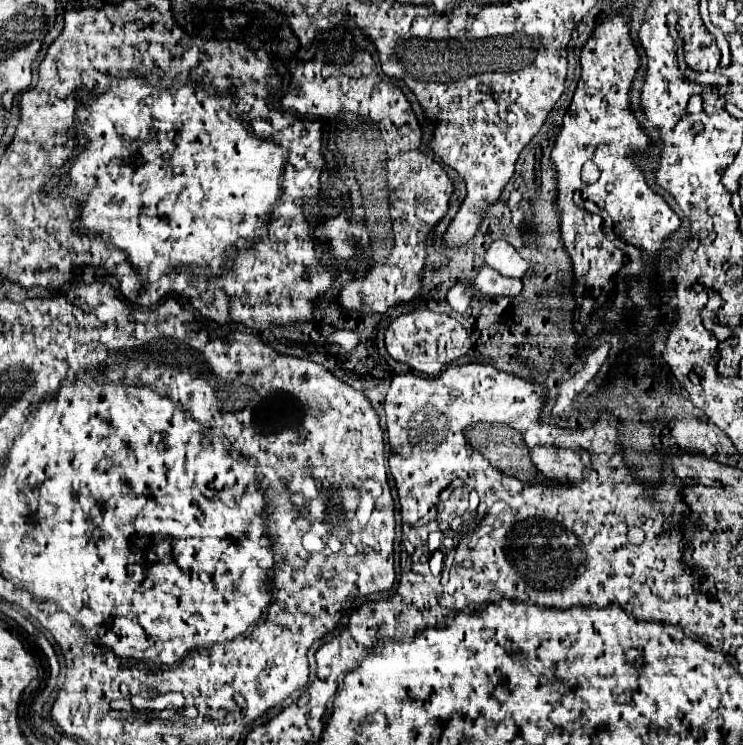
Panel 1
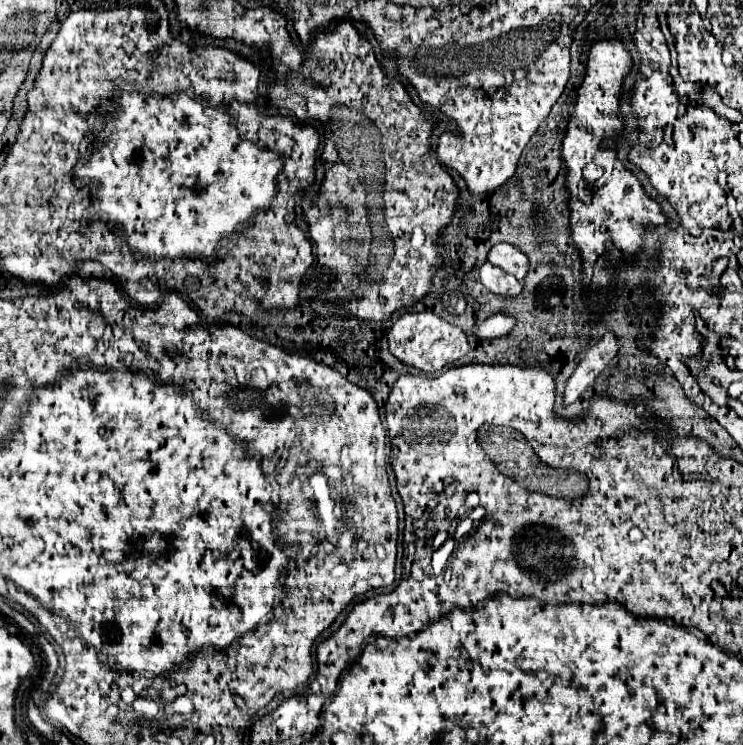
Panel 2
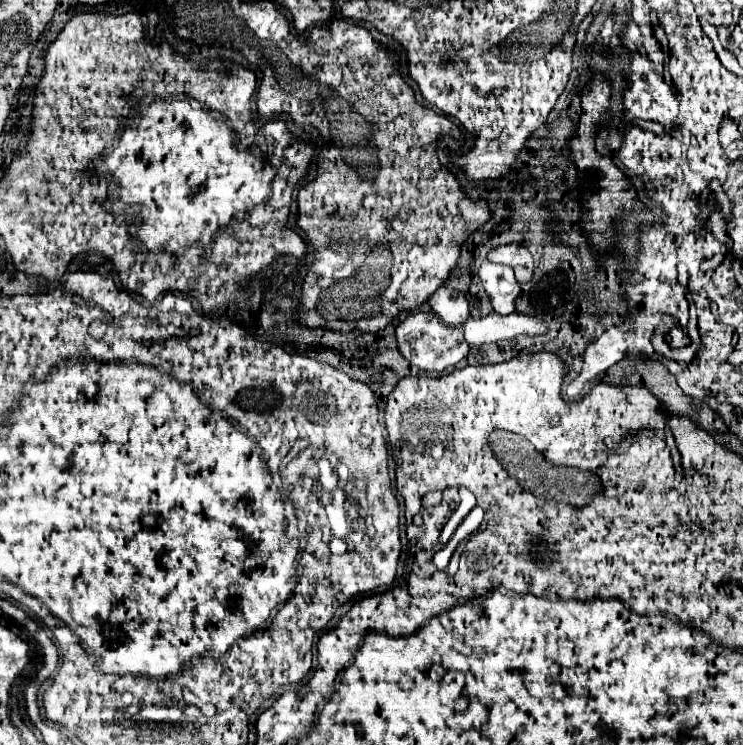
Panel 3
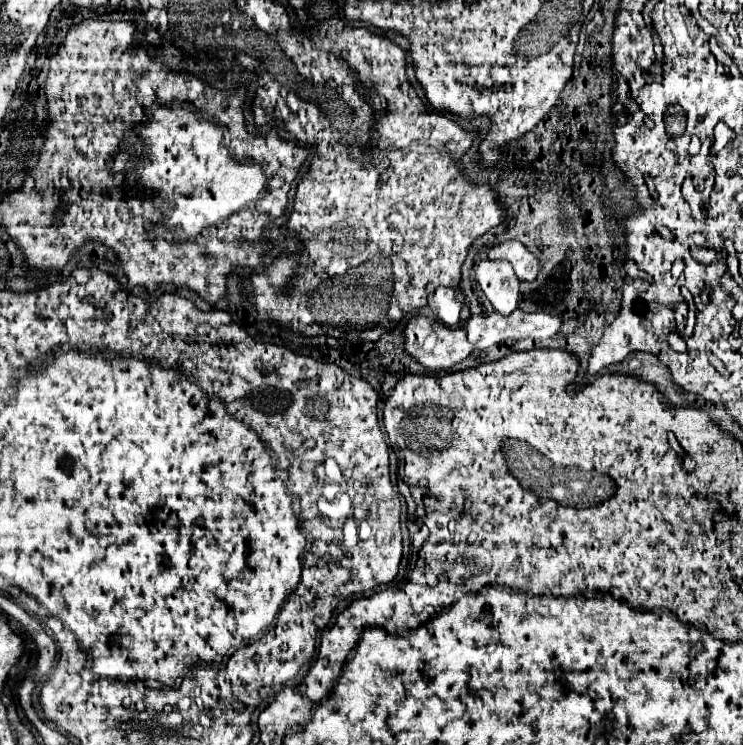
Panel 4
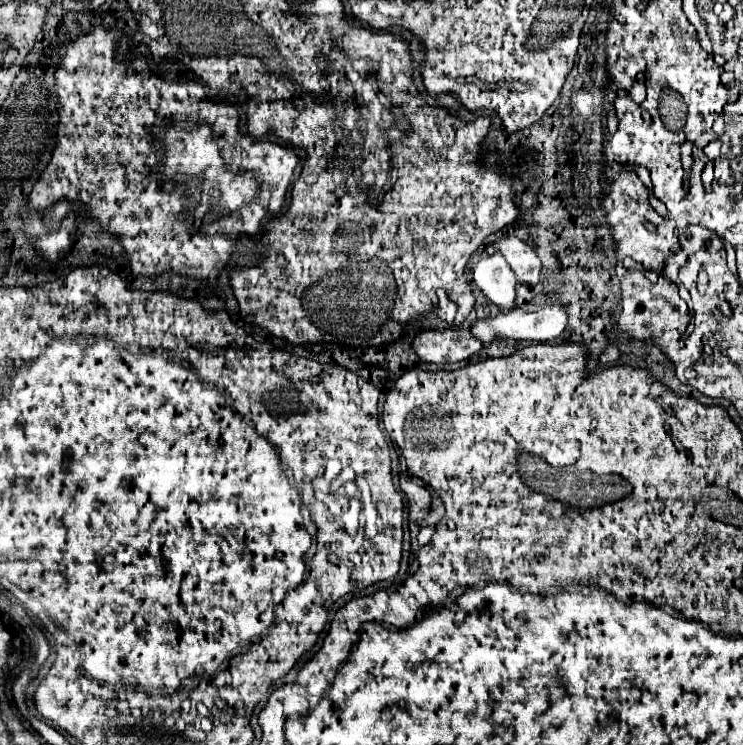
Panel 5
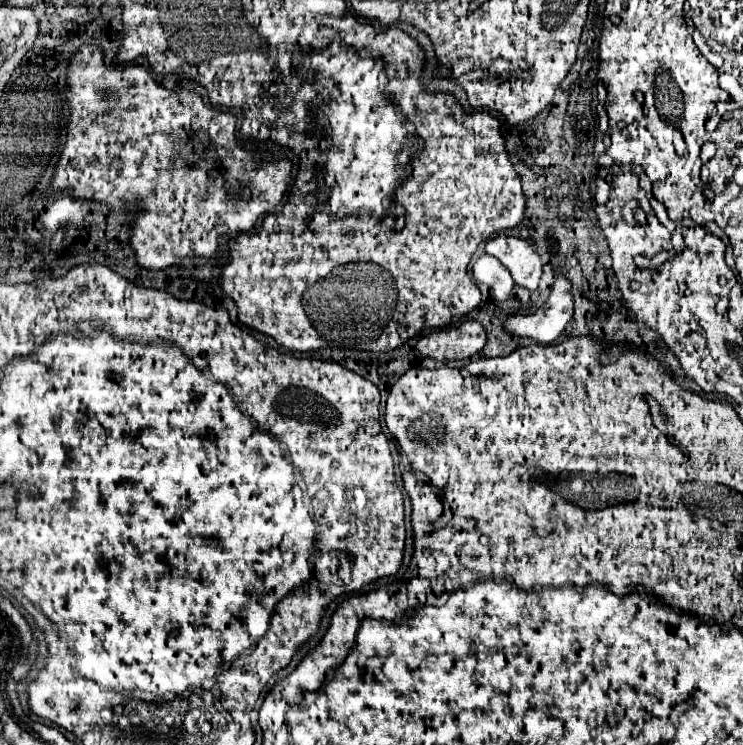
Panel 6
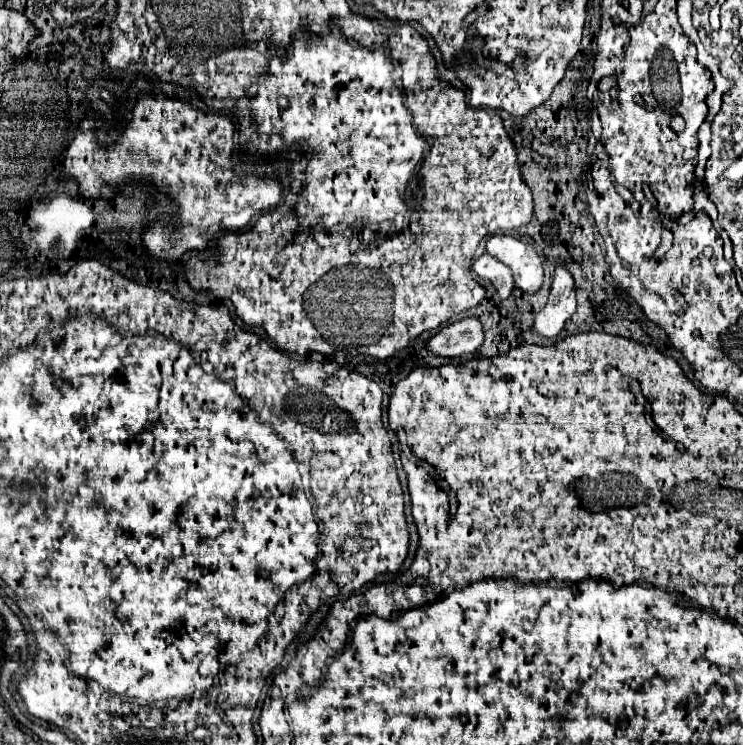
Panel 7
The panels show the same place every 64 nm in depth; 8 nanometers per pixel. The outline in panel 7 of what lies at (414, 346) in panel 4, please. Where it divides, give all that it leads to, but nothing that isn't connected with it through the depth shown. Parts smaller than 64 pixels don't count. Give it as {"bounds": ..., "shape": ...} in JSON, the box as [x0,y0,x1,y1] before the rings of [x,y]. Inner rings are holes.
{"bounds":[426,318,484,358],"shape":[[[464,318],[444,326],[436,336],[426,342],[426,348],[440,358],[458,358],[476,352],[484,342],[480,320]]]}

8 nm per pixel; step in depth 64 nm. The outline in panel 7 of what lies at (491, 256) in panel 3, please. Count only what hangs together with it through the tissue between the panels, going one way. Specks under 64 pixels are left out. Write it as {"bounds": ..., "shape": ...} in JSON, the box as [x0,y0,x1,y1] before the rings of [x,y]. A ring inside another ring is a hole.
{"bounds":[486,234,542,294],"shape":[[[496,234],[488,240],[486,252],[512,270],[518,288],[528,294],[538,292],[538,288],[542,286],[542,260],[530,244],[512,236]]]}

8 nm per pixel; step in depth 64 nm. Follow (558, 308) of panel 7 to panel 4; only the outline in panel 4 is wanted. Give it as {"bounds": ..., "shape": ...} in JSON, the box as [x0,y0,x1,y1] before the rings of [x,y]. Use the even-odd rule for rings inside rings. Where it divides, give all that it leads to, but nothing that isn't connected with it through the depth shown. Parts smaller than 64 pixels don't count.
{"bounds":[466,308,560,350],"shape":[[[516,308],[510,316],[492,312],[488,316],[470,316],[466,320],[468,342],[484,350],[502,340],[544,340],[560,330],[560,318],[552,314],[528,314]]]}

